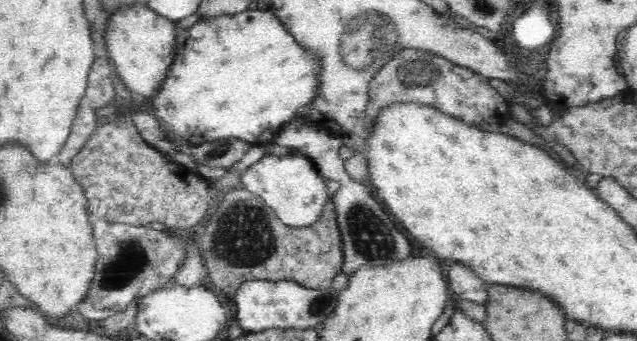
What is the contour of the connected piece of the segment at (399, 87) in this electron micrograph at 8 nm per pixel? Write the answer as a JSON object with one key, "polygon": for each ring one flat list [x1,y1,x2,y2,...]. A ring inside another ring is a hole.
{"polygon":[[405,48,397,52,395,58,379,69,375,79,370,82,368,95,364,124,370,132,373,132,375,116,379,114,379,110,393,103,428,104,467,124,480,126,492,120,492,116,497,112,497,102,502,98,491,86,489,78,469,68,457,66,450,60,435,56,432,52,413,48]]}

